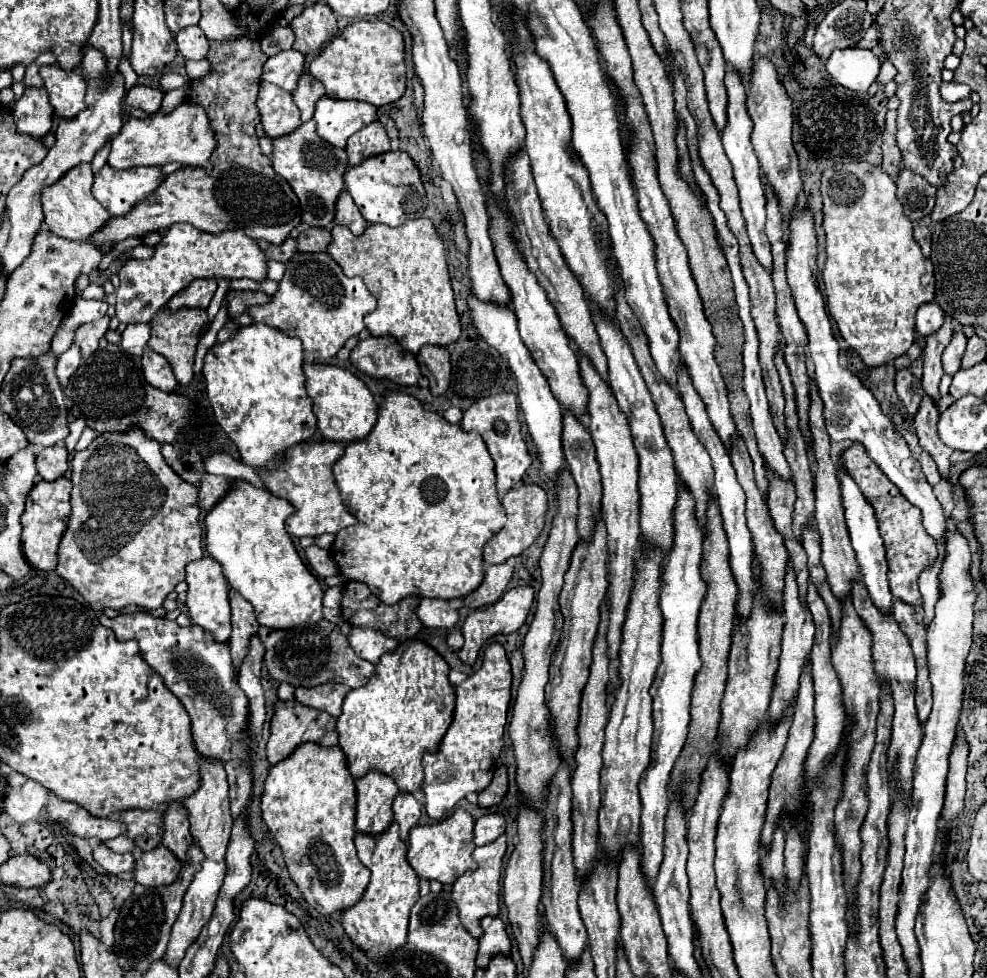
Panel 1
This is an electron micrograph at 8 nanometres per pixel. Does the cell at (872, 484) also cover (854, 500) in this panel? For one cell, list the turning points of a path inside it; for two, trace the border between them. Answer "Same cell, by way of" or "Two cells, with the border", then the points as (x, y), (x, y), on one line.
Two cells, with the border (840, 461), (861, 489), (863, 496), (874, 508), (881, 538), (884, 540), (888, 573)

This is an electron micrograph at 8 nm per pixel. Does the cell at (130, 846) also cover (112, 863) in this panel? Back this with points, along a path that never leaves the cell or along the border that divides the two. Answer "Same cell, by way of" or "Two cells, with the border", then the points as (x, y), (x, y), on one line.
Two cells, with the border (105, 843), (111, 850), (113, 850), (113, 852), (130, 852), (136, 854)

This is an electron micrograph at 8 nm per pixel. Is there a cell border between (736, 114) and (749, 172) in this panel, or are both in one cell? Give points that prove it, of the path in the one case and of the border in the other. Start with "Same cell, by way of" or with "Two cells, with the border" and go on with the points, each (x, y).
Same cell, by way of (741, 142)

